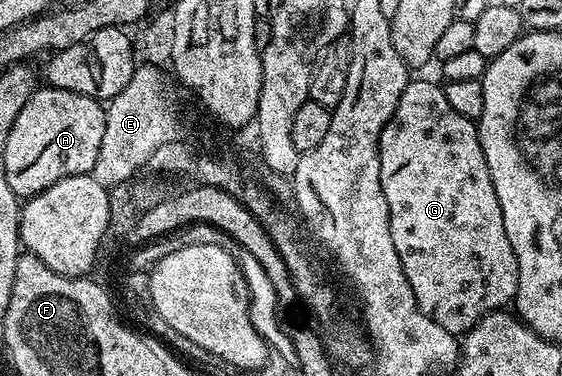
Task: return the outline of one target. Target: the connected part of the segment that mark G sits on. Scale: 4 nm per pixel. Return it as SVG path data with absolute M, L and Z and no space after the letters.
M407 81L404 92L398 101L392 120L382 130L378 145L380 160L380 184L384 188L384 200L388 200L388 216L392 244L396 244L396 256L400 256L400 264L404 268L404 276L408 276L408 284L412 284L412 292L418 301L418 307L440 328L455 336L465 335L485 314L494 310L509 307L518 291L518 265L512 252L512 244L504 232L504 216L500 212L500 200L496 200L496 188L492 188L492 176L488 172L488 160L484 160L484 148L480 144L480 136L475 119L460 116L448 104L448 96L444 96L442 86L434 82Z

